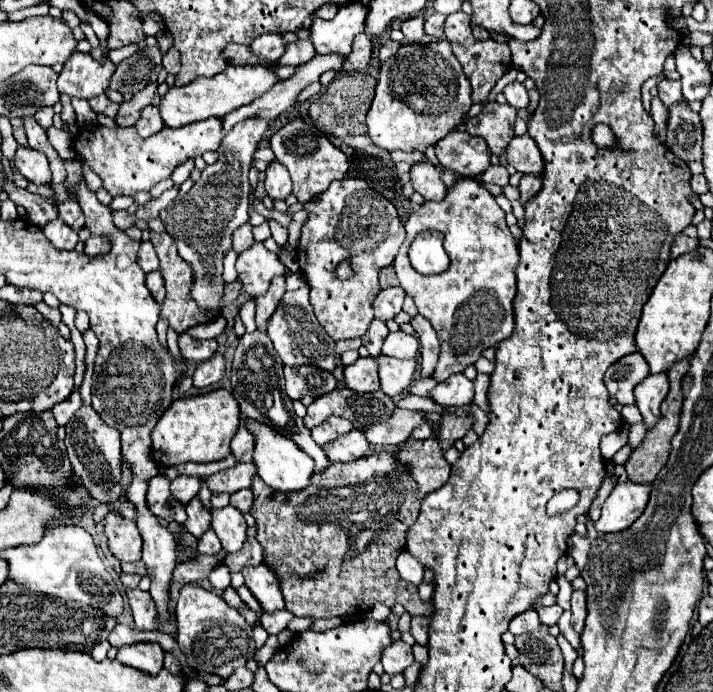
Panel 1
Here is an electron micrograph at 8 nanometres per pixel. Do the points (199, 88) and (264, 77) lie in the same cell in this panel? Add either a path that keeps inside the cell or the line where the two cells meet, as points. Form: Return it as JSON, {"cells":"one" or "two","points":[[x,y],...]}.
{"cells":"one","points":[[233,92]]}

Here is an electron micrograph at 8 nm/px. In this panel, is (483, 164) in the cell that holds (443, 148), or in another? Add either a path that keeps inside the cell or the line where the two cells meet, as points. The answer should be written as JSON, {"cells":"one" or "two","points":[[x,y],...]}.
{"cells":"one","points":[[463,146]]}

